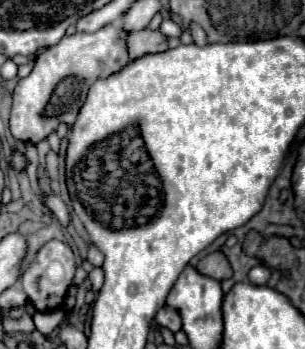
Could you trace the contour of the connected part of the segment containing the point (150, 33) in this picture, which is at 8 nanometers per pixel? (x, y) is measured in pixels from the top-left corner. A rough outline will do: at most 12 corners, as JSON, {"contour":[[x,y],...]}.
{"contour":[[159,30],[129,32],[129,62],[167,50]]}

